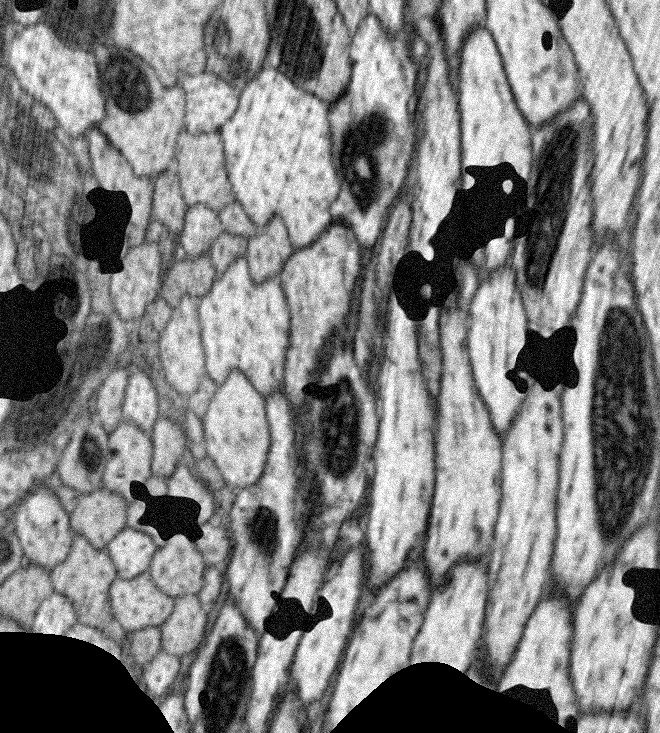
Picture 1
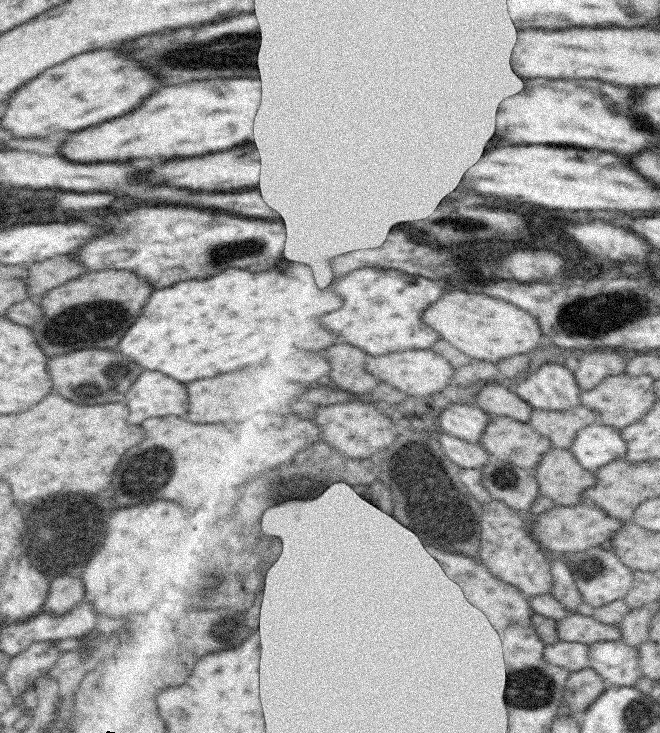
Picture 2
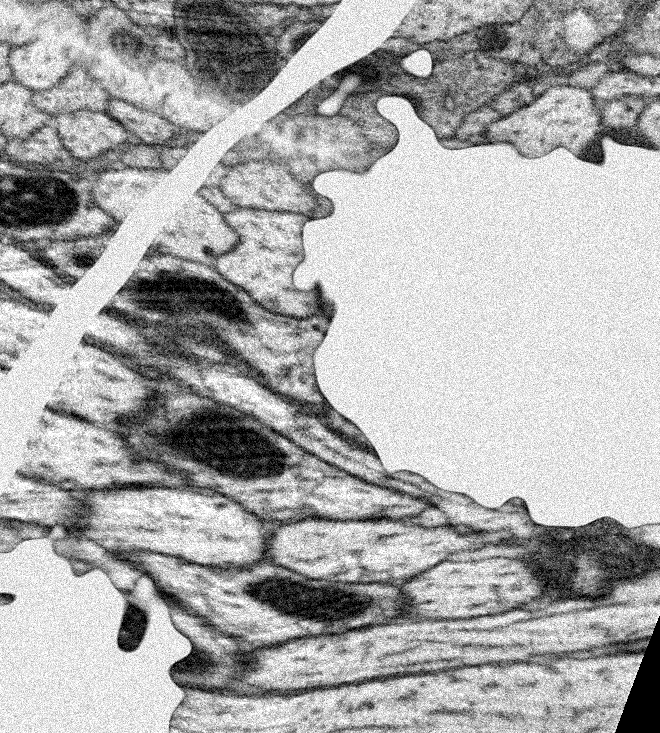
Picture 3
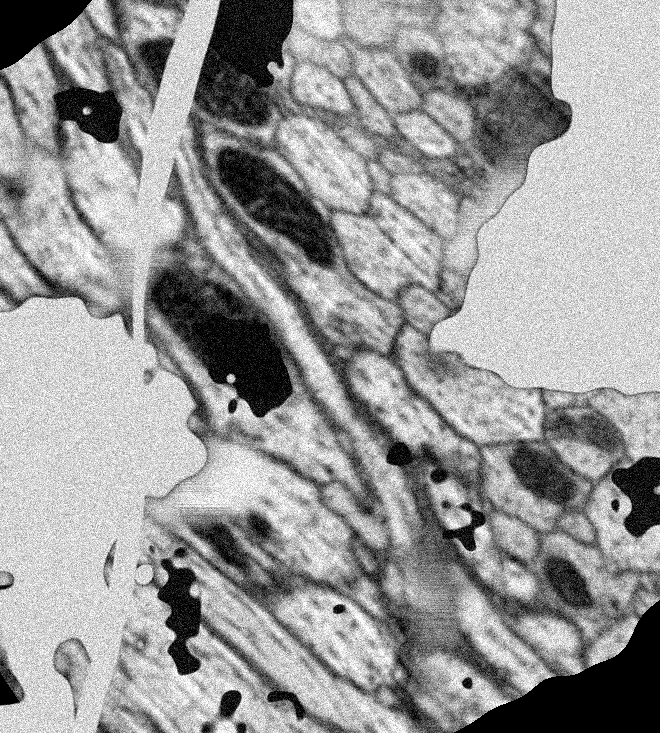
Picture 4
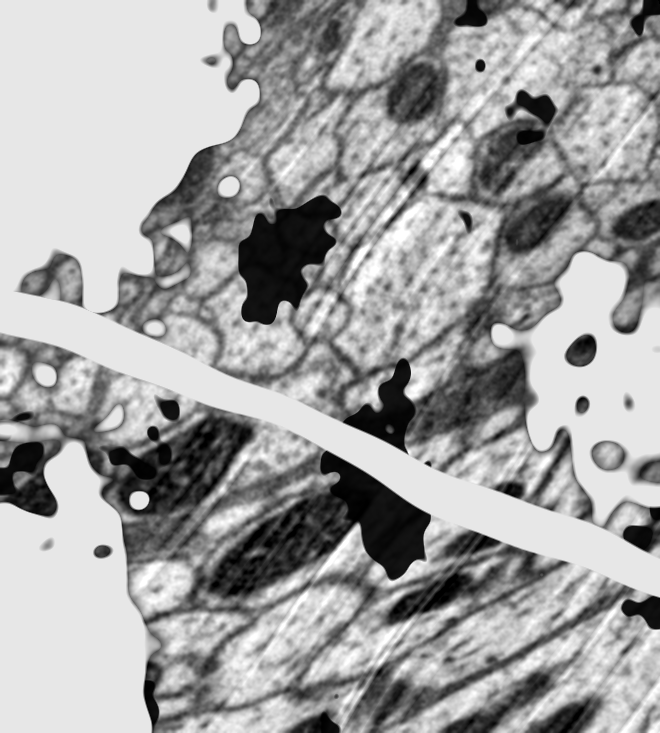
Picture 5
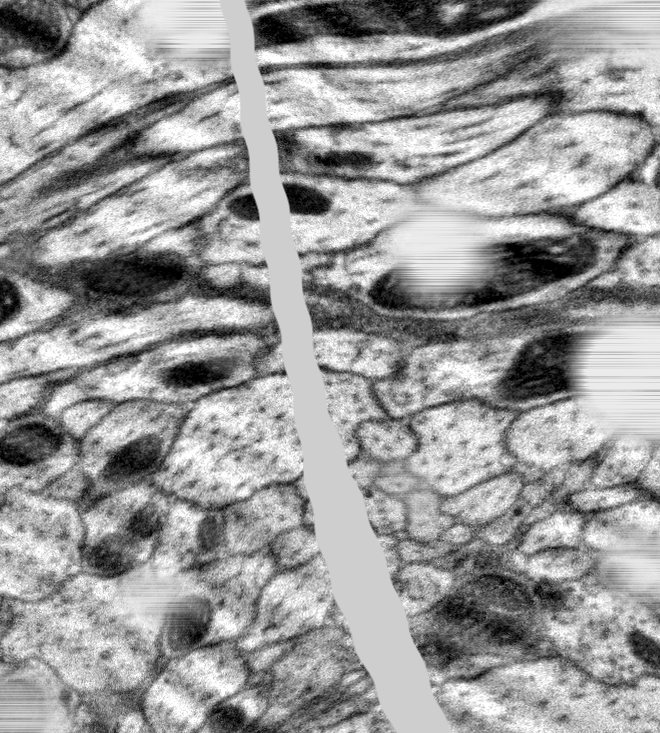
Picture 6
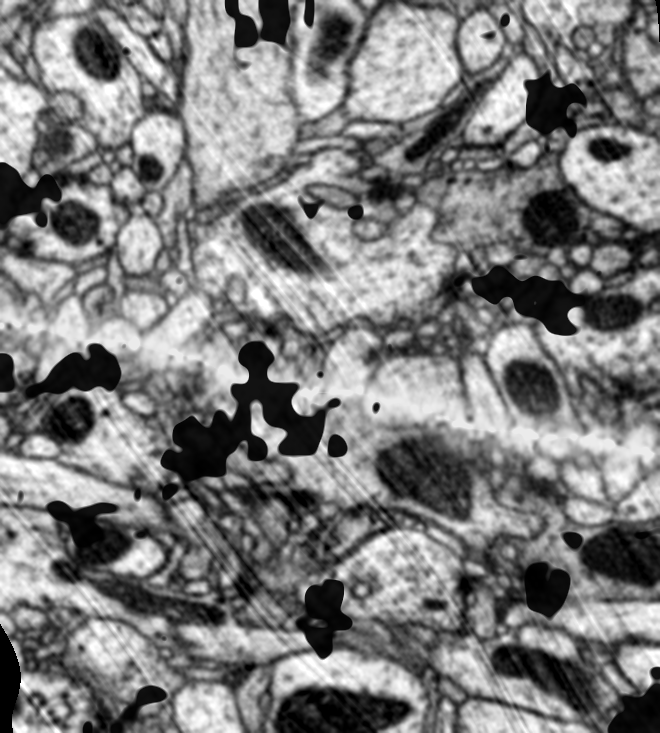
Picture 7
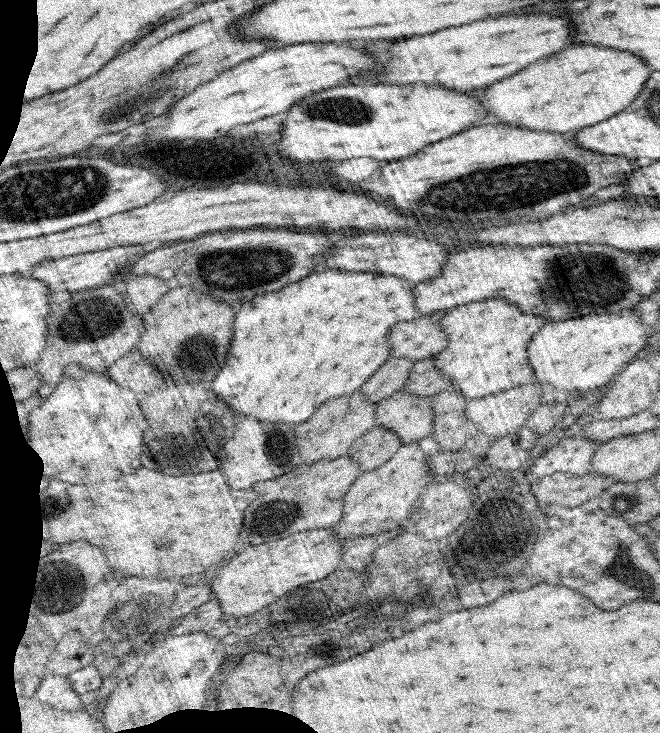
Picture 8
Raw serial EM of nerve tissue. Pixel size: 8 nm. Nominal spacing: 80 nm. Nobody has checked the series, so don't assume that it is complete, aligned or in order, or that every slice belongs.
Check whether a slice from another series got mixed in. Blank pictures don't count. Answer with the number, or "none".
7

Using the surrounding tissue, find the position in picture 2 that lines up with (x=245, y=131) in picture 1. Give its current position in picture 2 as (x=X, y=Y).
(x=177, y=364)

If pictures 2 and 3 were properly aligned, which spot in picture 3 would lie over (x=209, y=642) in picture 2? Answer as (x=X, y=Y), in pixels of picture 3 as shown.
(x=511, y=34)

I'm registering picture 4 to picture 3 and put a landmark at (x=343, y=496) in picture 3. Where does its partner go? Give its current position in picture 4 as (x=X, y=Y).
(x=318, y=456)

